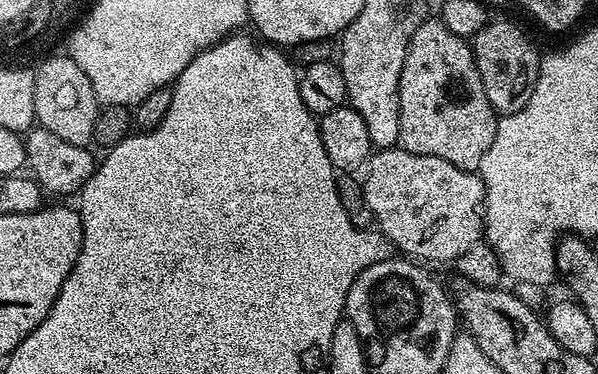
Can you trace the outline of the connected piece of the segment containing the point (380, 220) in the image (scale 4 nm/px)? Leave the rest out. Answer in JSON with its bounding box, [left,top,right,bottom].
[362,145,486,263]

